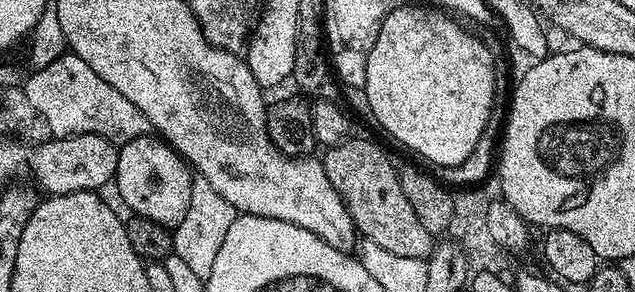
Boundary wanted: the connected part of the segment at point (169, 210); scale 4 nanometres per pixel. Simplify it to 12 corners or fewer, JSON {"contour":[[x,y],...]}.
{"contour":[[159,136],[119,147],[114,187],[135,217],[175,228],[192,167]]}

